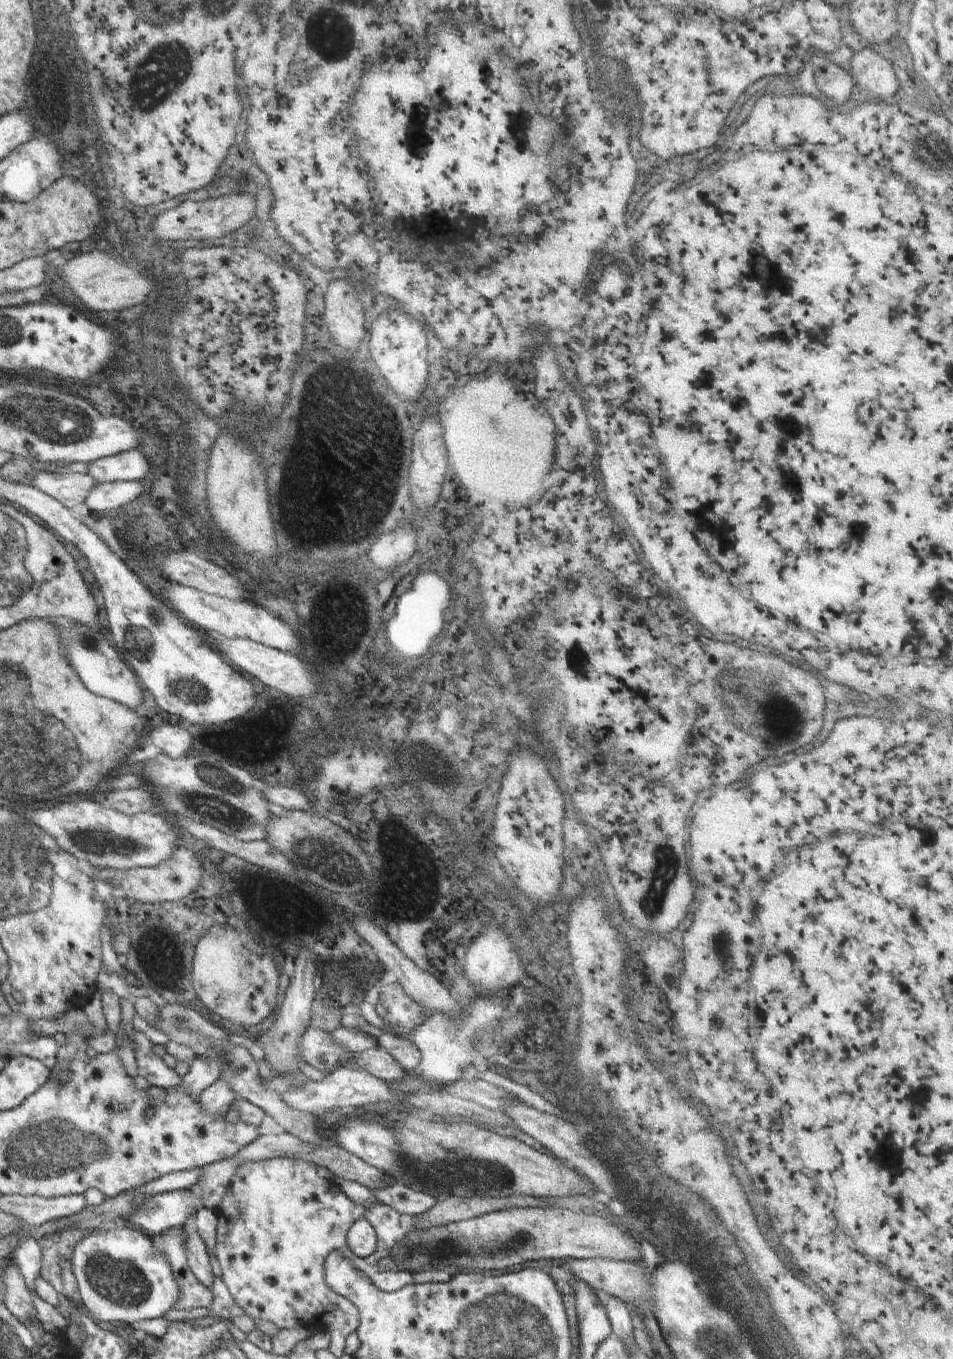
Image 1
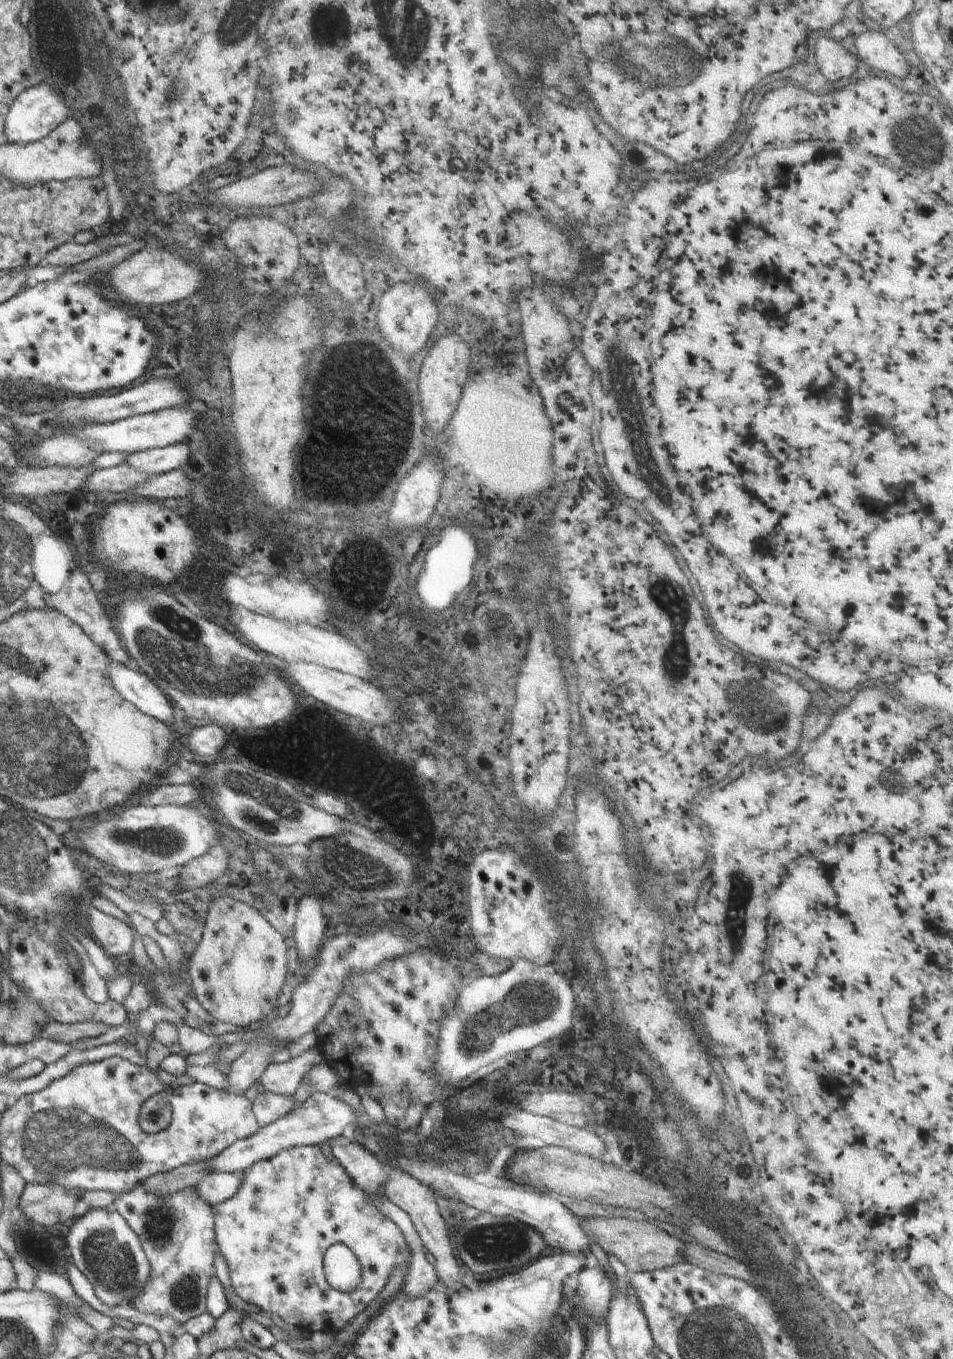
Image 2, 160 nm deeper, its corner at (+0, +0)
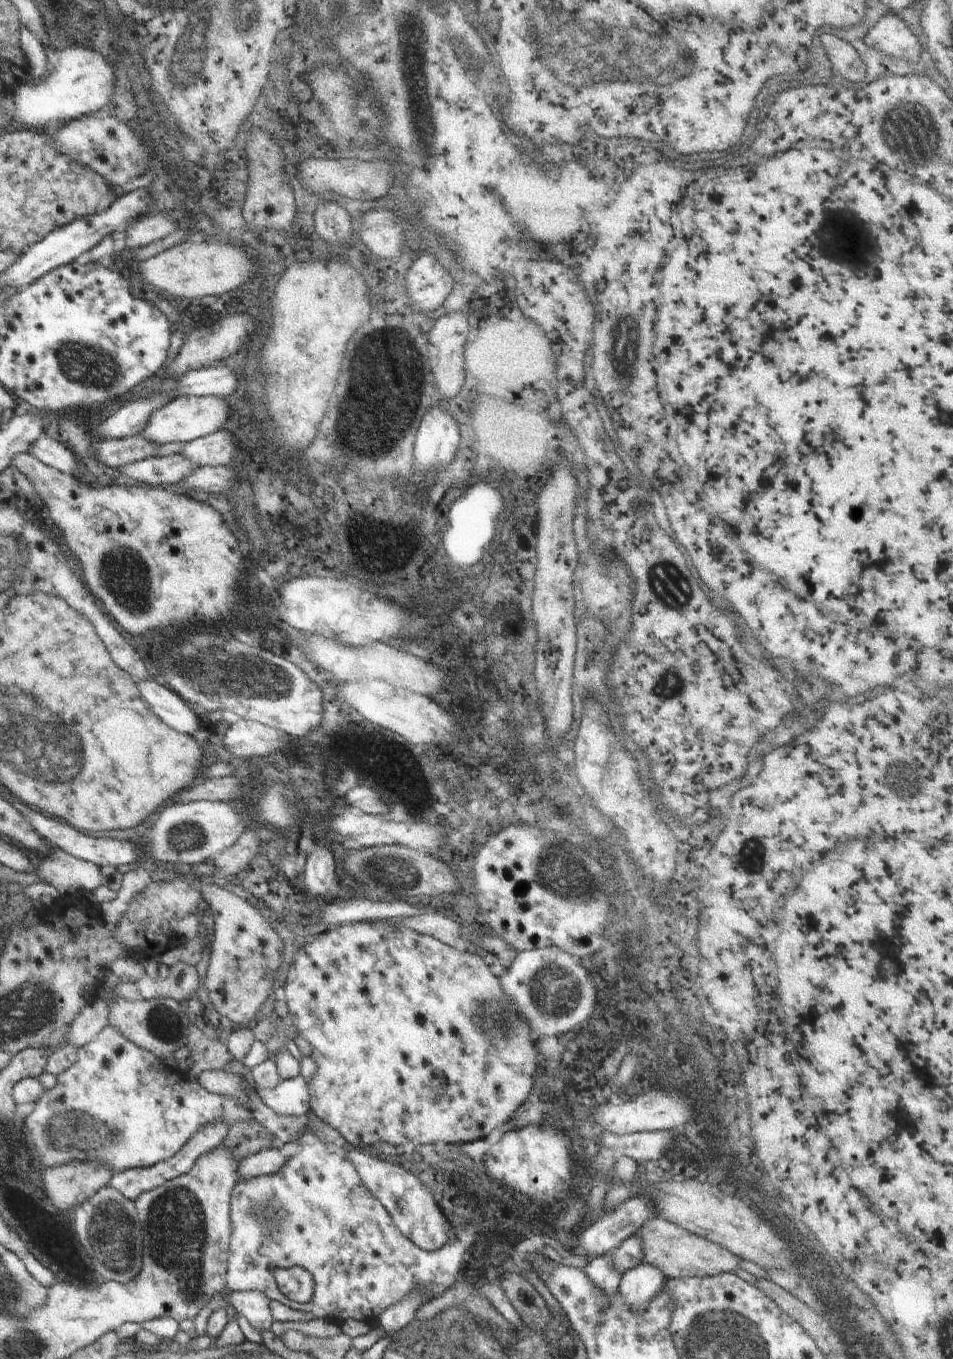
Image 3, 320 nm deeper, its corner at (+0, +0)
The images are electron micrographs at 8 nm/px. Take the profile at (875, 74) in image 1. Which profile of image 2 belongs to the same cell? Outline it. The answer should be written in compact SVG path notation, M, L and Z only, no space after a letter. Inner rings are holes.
M880 30L862 32L856 38L856 48L858 48L858 56L864 62L868 62L872 68L884 74L904 78L910 72L910 64L906 62L900 48Z

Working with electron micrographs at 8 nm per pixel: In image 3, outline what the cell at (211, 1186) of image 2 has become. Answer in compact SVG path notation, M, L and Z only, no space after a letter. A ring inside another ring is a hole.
M270 1147L261 1150L252 1156L246 1157L239 1162L239 1180L250 1179L278 1172L286 1163L288 1157L282 1148Z

